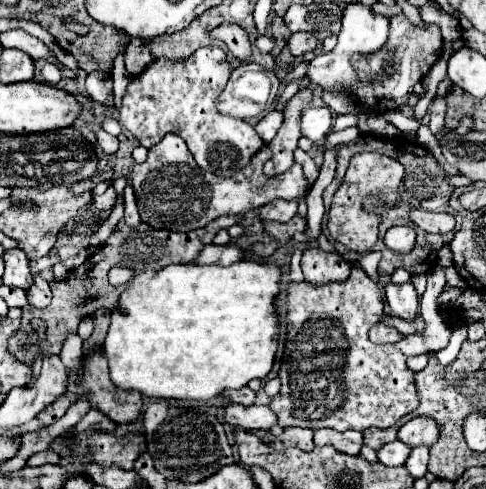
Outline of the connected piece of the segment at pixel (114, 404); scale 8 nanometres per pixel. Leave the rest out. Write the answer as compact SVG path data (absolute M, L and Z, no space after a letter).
M98 350L98 352L92 352L86 362L84 362L84 368L80 370L80 378L78 382L74 380L74 374L70 374L70 384L68 384L68 390L62 398L58 398L56 402L52 402L50 406L46 406L40 414L38 414L38 420L42 422L42 426L50 426L54 424L56 420L60 420L64 416L64 412L68 410L68 406L78 400L80 396L86 396L90 394L90 402L92 402L92 408L98 408L102 410L104 414L108 414L108 418L112 418L116 424L132 424L140 418L142 412L142 406L144 406L144 400L142 400L142 394L138 392L126 392L118 386L112 384L112 380L108 378L108 364L106 364L106 358L104 354Z

